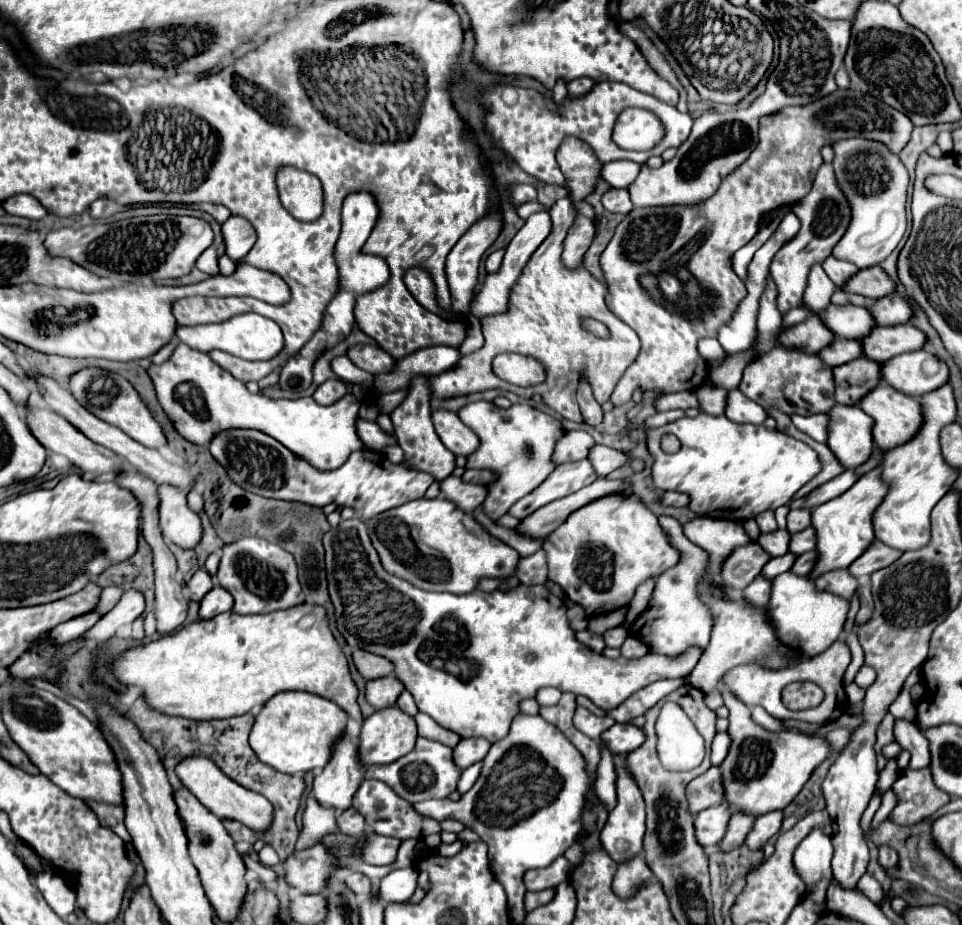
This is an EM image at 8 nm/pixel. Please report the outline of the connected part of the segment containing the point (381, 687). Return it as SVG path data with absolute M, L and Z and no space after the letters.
M385 676L373 682L367 682L365 698L375 710L381 710L387 706L395 706L395 700L401 694L401 690L403 690L403 684L395 676Z

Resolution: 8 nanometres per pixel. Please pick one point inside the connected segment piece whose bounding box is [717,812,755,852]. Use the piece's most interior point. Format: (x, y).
(739, 826)

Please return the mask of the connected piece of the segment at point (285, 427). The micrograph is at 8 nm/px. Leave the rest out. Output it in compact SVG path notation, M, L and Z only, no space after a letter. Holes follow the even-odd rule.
M181 342L167 362L159 366L151 364L149 368L149 376L157 390L157 400L185 440L205 446L217 432L225 428L255 428L273 436L293 454L305 458L319 470L335 470L349 458L351 452L367 450L365 444L361 444L355 428L361 402L351 392L331 406L319 406L313 398L271 400L265 394L251 394L243 382L235 380L211 358L207 364L205 358L205 352L197 352ZM183 382L187 382L187 392L181 394L177 392L177 386Z

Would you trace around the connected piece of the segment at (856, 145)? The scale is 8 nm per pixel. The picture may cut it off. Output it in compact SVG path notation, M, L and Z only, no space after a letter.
M845 138L833 144L835 178L849 200L851 222L845 236L833 248L833 256L857 264L857 268L877 266L885 260L905 234L905 198L909 186L909 174L901 158L885 144L865 138Z

